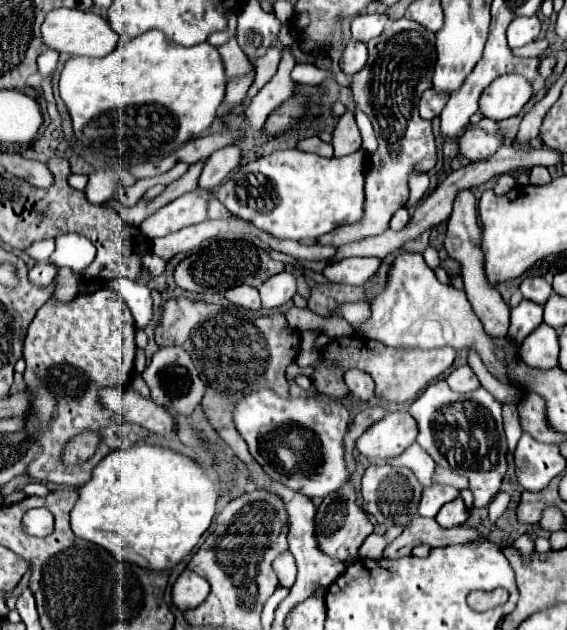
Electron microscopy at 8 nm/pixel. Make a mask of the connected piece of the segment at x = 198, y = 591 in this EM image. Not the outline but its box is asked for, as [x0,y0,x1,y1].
[172,569,210,611]

